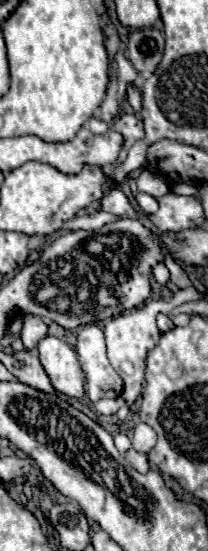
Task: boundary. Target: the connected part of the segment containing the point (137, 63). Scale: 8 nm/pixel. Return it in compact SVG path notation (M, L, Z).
M150 28L132 30L128 36L128 60L140 74L150 74L156 70L164 54L164 34Z

